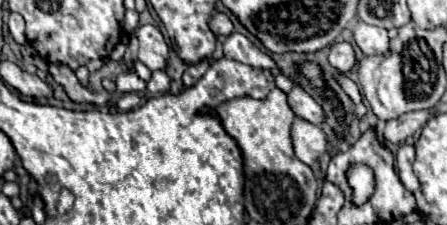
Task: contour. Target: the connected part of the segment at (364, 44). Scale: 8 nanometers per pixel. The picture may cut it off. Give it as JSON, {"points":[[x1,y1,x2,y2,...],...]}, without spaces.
{"points":[[356,20,352,26,354,40,364,54,384,54,388,52,388,32,378,26,370,26,362,20]]}

